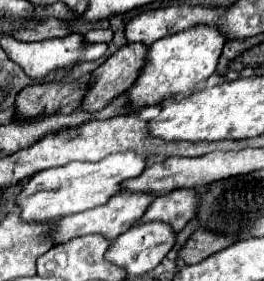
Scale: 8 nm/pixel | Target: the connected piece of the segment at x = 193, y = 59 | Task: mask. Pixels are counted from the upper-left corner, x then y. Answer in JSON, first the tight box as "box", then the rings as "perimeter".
{"box":[127,25,227,109],"perimeter":[[[193,25],[181,33],[173,33],[165,39],[159,39],[149,47],[145,67],[135,81],[135,85],[127,91],[131,97],[129,103],[135,109],[161,105],[167,99],[173,99],[181,93],[191,93],[199,89],[213,73],[221,55],[227,37],[215,25]]]}

